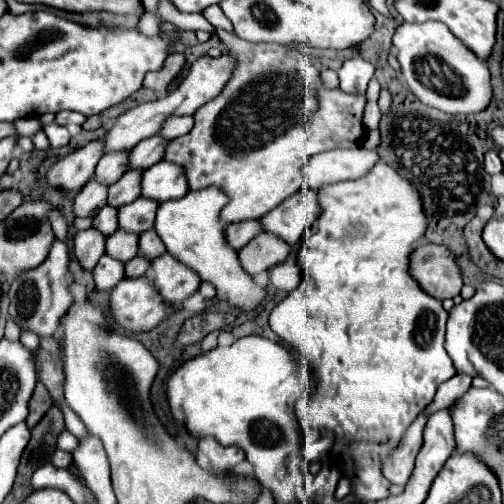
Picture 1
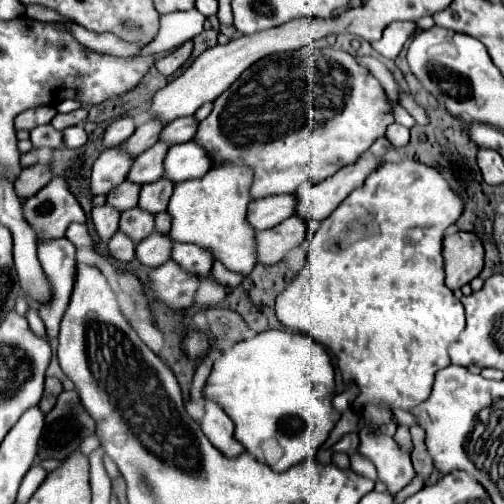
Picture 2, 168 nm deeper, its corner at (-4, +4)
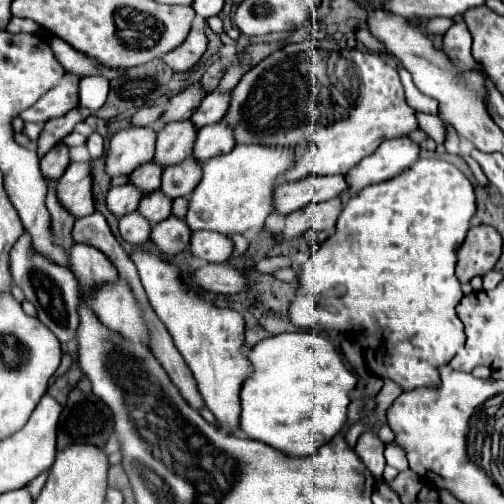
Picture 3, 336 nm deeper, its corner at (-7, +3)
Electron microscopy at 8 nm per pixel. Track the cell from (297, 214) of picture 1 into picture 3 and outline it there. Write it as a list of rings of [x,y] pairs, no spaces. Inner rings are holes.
[[[409,137],[385,141],[371,157],[365,157],[351,173],[347,173],[347,177],[351,177],[351,189],[347,189],[343,197],[351,197],[357,193],[357,189],[387,181],[409,169],[419,159],[419,149],[419,143]]]

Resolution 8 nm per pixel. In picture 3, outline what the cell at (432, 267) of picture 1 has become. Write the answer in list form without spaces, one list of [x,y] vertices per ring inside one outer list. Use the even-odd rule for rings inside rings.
[[[475,225],[469,229],[465,243],[457,253],[457,277],[459,281],[471,281],[475,275],[491,271],[501,255],[501,235],[495,227]]]

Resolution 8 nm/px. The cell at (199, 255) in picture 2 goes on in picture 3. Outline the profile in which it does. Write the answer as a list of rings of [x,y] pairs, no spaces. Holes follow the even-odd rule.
[[[193,231],[191,253],[209,263],[223,263],[233,255],[233,241],[217,231]]]

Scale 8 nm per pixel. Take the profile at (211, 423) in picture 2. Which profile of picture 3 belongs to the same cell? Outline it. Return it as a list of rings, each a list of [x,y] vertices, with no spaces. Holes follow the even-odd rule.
[[[133,251],[129,257],[141,275],[141,283],[145,287],[153,311],[167,327],[175,347],[193,371],[199,391],[203,393],[205,405],[219,419],[221,429],[233,433],[239,427],[241,415],[239,391],[243,381],[251,375],[251,363],[247,355],[241,351],[241,347],[245,345],[243,315],[233,309],[217,309],[213,303],[191,291],[189,285],[181,279],[181,269],[161,259],[157,253]]]

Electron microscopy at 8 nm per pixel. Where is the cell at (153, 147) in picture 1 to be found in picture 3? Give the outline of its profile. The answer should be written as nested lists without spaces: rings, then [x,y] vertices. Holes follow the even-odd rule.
[[[211,91],[211,93],[207,93],[201,107],[193,113],[191,121],[195,121],[197,127],[221,121],[225,117],[227,109],[229,109],[229,101],[231,101],[231,91]]]

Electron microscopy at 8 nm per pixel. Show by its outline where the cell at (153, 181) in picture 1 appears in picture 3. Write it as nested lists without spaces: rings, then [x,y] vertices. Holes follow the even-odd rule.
[[[219,121],[219,123],[205,125],[199,129],[195,149],[193,149],[193,157],[203,163],[211,157],[229,153],[233,147],[235,147],[233,129],[229,125],[225,125],[225,121]]]

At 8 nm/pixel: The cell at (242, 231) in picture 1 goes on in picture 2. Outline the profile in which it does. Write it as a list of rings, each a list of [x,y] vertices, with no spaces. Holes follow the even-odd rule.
[[[268,196],[248,204],[246,220],[254,230],[268,230],[294,214],[294,196]]]

